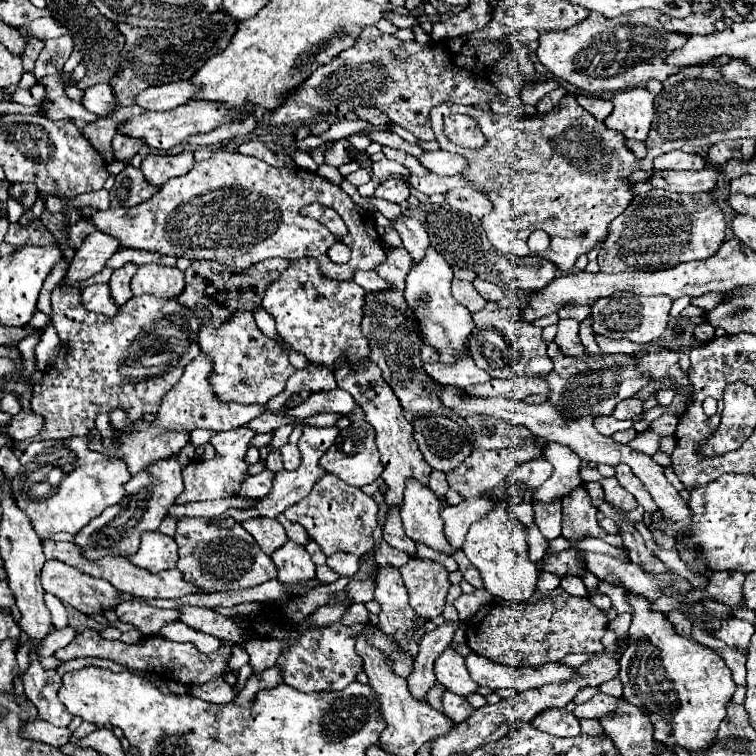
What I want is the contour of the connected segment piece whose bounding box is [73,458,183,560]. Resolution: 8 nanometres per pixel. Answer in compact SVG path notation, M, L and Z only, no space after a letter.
M163 460L153 464L149 472L139 472L125 484L125 496L111 508L107 508L97 520L91 520L81 532L75 534L75 544L87 560L101 560L109 554L133 556L139 550L139 540L143 532L155 532L169 508L175 504L177 496L183 492L181 466L179 460Z

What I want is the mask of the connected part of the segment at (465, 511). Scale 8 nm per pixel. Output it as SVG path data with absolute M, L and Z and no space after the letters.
M485 496L465 498L457 506L445 506L441 510L441 518L445 522L445 536L449 544L453 548L461 548L473 520L481 520L481 516L487 516L487 512L491 512L493 508L495 502Z

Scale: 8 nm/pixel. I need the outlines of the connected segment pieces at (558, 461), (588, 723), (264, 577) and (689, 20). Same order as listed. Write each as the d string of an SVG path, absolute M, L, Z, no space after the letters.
M549 444L549 448L545 448L545 458L553 464L555 472L533 492L533 502L563 500L571 490L583 484L579 476L581 458L575 452L569 452L563 444Z
M581 720L581 730L587 734L587 736L607 736L605 730L601 728L599 720Z
M179 518L175 542L179 546L177 568L185 580L197 584L205 592L251 588L277 576L271 556L261 552L253 536L247 536L245 528L235 520L211 524L207 518Z
M715 8L711 14L691 14L685 20L675 20L669 16L661 16L659 22L663 24L663 28L667 32L677 32L677 34L685 34L685 36L693 36L693 34L709 34L715 32L715 22L721 20L721 8Z

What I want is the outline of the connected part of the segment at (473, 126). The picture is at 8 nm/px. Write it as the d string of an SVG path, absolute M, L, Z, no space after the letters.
M453 114L445 118L443 132L457 146L463 146L463 148L483 148L485 146L485 136L477 128L477 122L469 116Z

